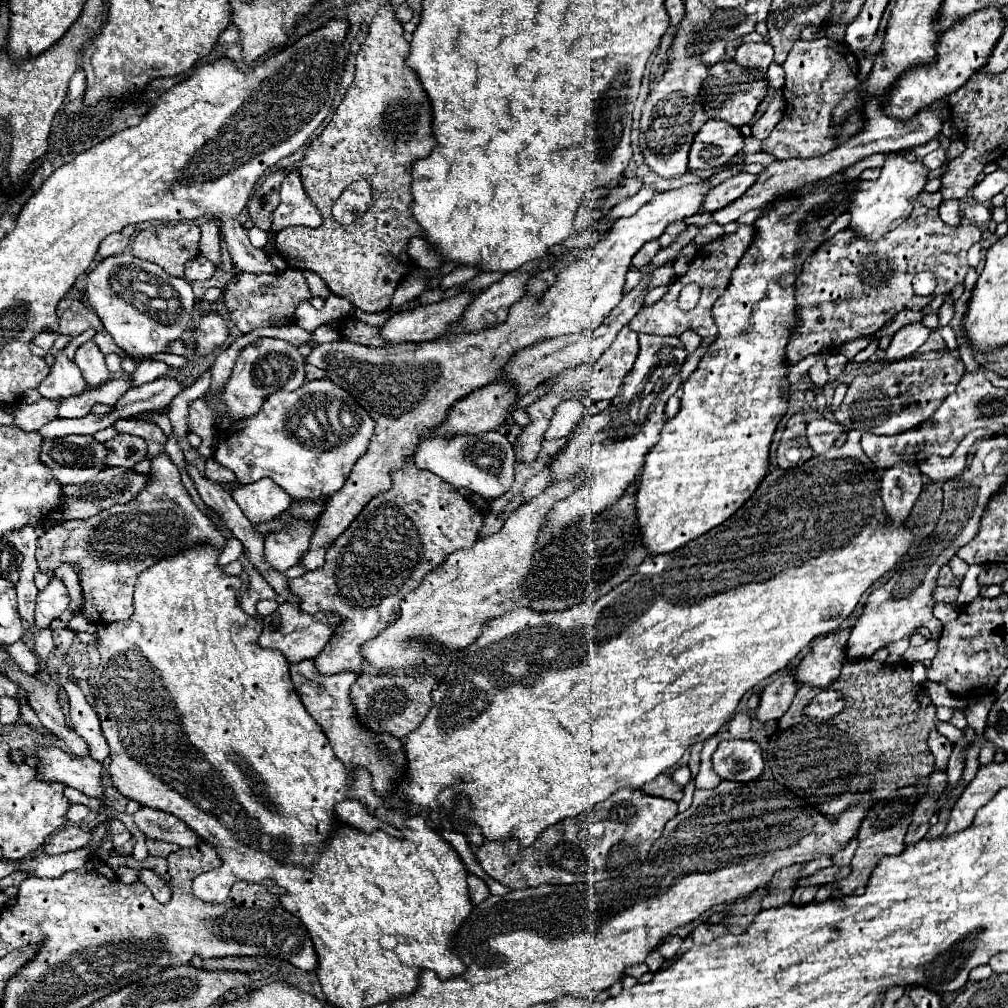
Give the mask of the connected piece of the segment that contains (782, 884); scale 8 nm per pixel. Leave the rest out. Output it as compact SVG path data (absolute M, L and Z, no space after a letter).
M795 864L795 866L789 866L789 868L783 868L779 870L773 880L771 880L771 892L769 896L763 900L763 908L777 908L777 906L783 906L791 900L791 894L795 890L795 876L791 876L791 870L799 872L801 866Z

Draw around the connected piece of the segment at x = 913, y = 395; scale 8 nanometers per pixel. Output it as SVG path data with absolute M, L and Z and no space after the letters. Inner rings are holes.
M945 352L937 360L901 360L883 366L881 370L873 370L869 374L857 376L835 412L835 418L841 426L849 430L873 432L873 434L901 434L927 422L933 416L933 410L955 390L961 376L965 374L963 360L959 352ZM911 412L911 424L905 424L905 414Z

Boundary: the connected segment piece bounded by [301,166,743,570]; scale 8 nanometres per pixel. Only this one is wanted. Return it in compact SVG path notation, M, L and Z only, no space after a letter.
M733 166L729 170L723 170L721 174L711 176L709 180L701 180L699 184L689 184L679 190L657 194L651 202L639 208L637 214L619 218L607 238L603 238L591 252L571 262L557 274L557 282L549 290L545 290L541 296L523 296L509 308L505 322L485 328L483 332L445 334L429 342L385 346L387 350L373 350L369 346L345 340L319 344L315 350L311 350L305 360L321 368L325 372L325 378L333 380L337 386L355 396L357 402L377 422L377 426L369 450L353 466L343 490L329 496L321 512L321 522L317 520L311 548L301 564L307 570L321 568L325 564L325 550L349 528L349 524L373 496L377 496L381 490L389 490L391 472L401 470L403 462L413 456L421 438L429 430L445 422L455 402L459 402L473 390L499 382L505 362L509 362L509 358L517 354L517 350L529 348L543 340L597 330L597 326L601 326L613 306L621 302L625 274L631 266L631 258L639 252L639 248L649 240L659 238L665 226L669 226L671 222L697 214L705 194L713 186L721 184L733 174L739 174L741 170L743 166Z

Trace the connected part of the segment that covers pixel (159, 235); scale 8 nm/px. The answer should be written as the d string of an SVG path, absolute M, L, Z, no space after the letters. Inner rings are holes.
M157 224L135 236L131 254L159 264L175 278L183 278L185 262L199 254L199 238L201 230L195 224Z

